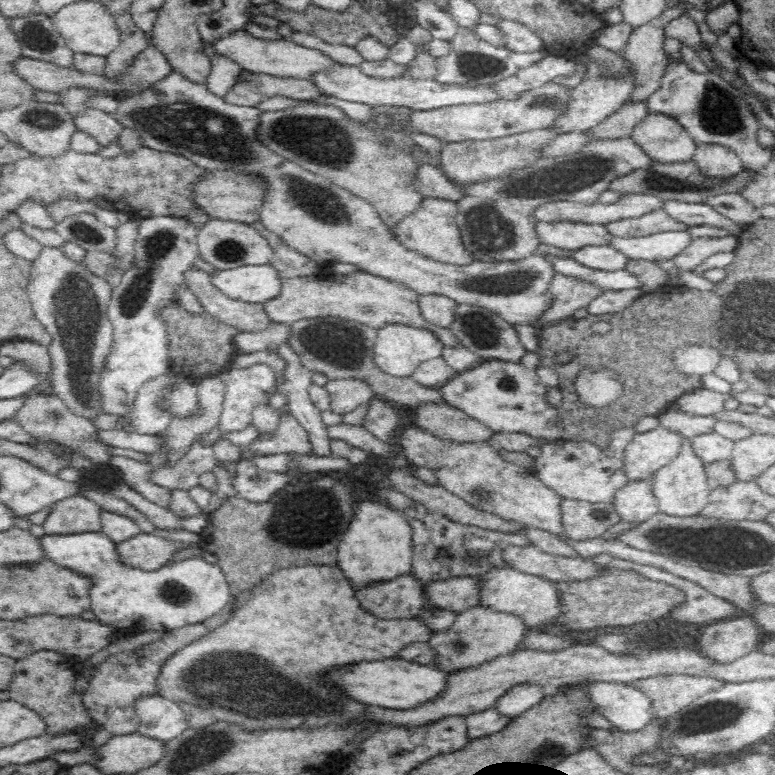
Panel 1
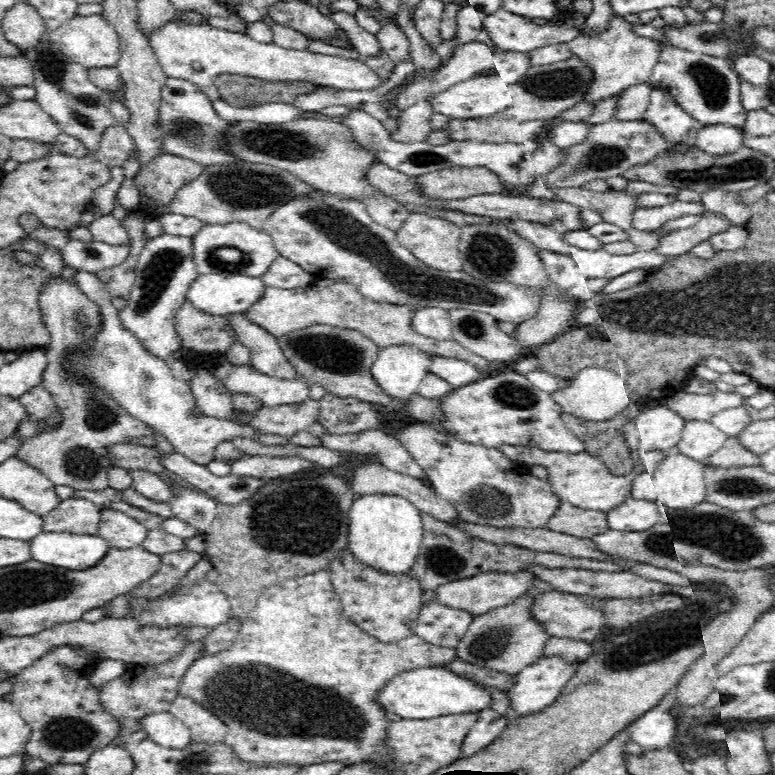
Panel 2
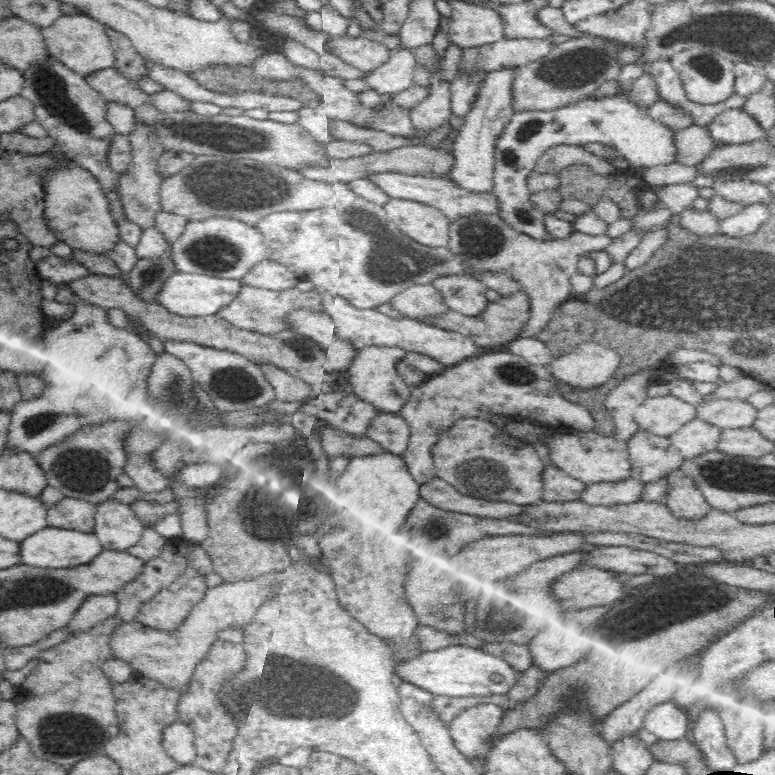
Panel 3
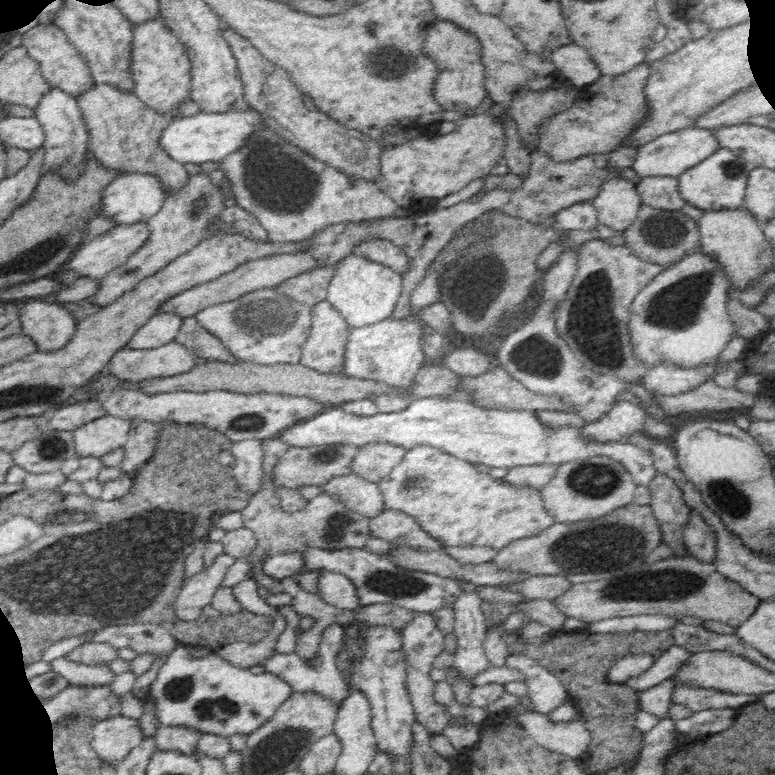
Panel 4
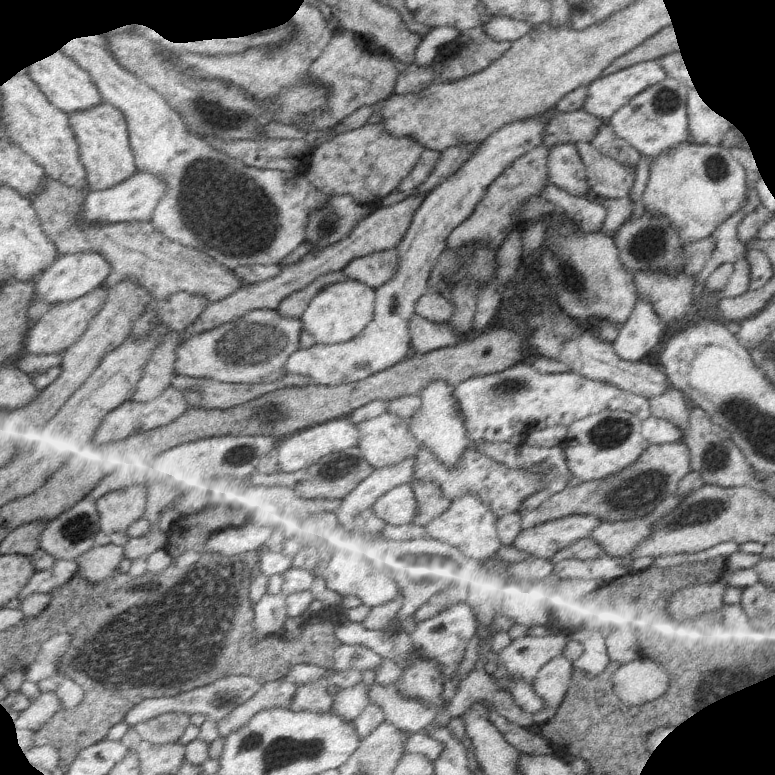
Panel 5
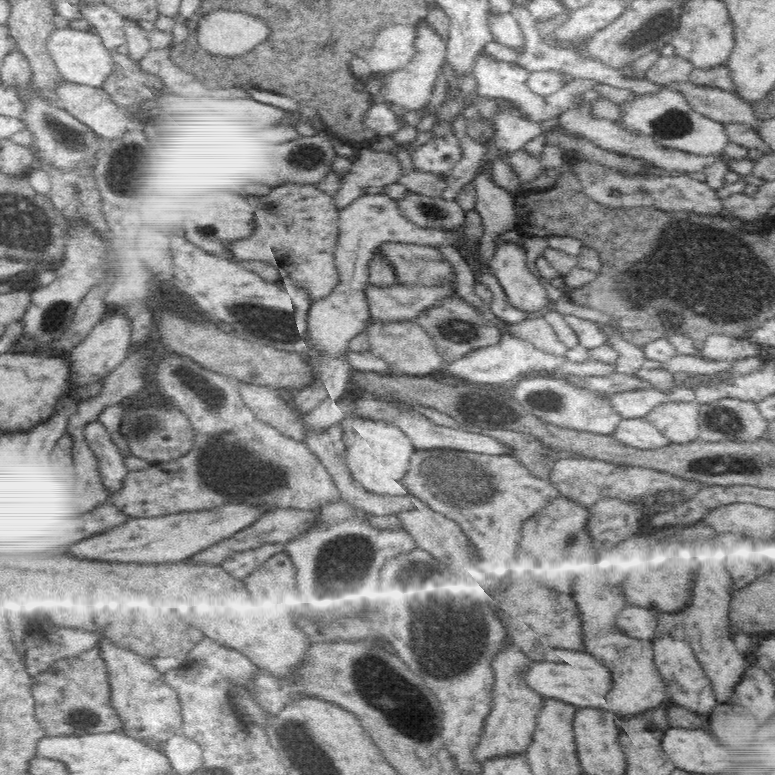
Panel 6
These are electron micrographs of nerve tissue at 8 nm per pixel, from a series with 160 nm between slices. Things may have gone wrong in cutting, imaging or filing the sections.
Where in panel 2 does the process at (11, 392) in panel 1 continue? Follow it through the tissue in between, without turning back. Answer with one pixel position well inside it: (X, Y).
(13, 380)

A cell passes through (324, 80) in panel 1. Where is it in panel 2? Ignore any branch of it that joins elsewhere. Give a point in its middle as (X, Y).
(482, 96)

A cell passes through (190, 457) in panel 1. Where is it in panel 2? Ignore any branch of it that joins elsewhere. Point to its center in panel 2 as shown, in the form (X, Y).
(142, 385)

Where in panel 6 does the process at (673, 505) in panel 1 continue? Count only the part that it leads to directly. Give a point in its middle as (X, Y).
(707, 627)

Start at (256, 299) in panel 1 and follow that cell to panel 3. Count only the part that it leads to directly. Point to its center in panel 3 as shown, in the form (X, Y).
(186, 294)

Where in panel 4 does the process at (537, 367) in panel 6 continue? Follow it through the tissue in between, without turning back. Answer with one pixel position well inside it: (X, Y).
(494, 437)

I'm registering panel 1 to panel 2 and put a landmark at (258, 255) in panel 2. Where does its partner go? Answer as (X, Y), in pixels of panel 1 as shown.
(255, 245)

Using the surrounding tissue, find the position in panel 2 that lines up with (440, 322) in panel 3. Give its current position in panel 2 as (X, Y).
(446, 347)

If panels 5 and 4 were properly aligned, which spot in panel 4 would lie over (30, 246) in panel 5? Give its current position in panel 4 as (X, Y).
(78, 170)

